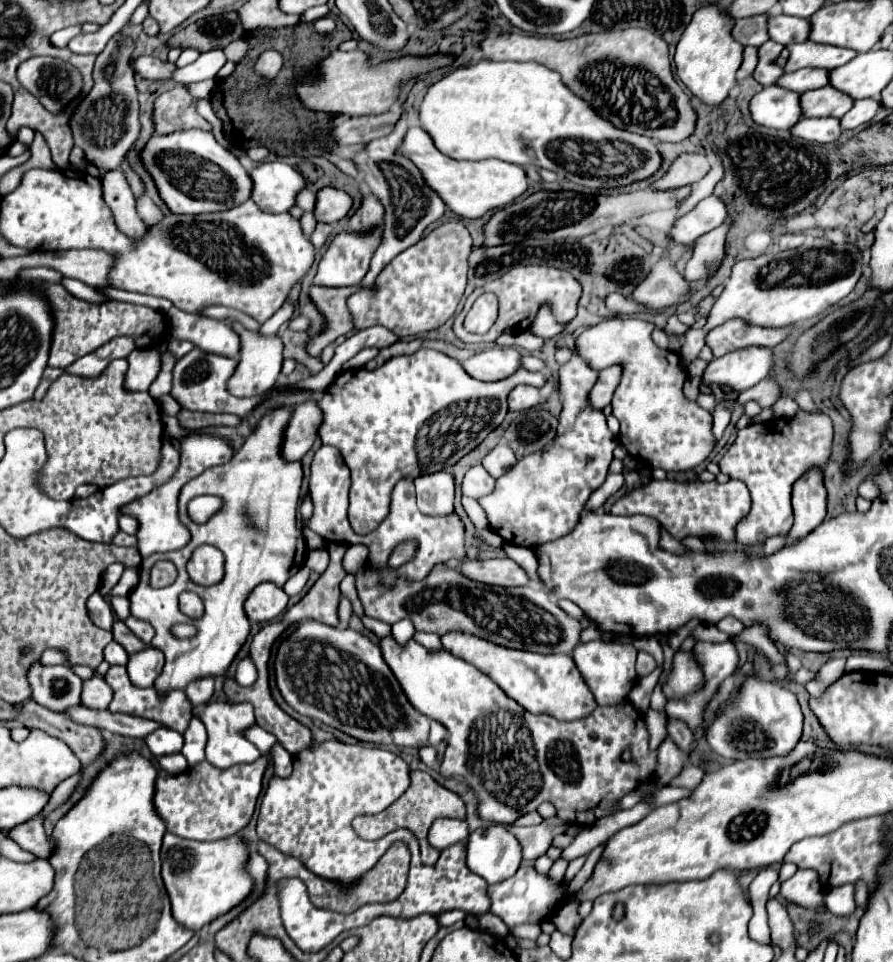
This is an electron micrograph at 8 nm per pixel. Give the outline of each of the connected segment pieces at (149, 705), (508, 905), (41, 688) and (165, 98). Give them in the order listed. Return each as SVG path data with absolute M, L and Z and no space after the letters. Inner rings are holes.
M119 665L109 667L109 671L105 675L105 681L113 689L113 701L109 705L109 711L111 713L127 713L127 715L151 719L151 721L157 721L157 723L161 723L161 725L165 725L169 729L179 731L179 733L183 733L187 729L187 725L191 721L191 715L193 715L193 705L187 699L187 695L185 695L183 689L171 689L165 695L161 695L155 687L141 689L141 687L137 687L137 685L133 685L129 681L127 669L125 667L119 667Z
M523 865L511 879L495 887L489 887L491 913L499 915L509 929L523 923L543 923L551 919L557 907L569 897L567 889L569 889L569 881L565 877L559 883L555 883L555 879L549 879L547 873L539 873L533 865Z
M31 663L27 671L31 687L31 699L51 711L65 711L71 705L79 705L81 679L67 665L43 665Z
M183 85L159 95L153 103L153 123L155 133L165 135L179 129L207 129L211 131L211 123L205 121L193 107L193 97L187 93Z

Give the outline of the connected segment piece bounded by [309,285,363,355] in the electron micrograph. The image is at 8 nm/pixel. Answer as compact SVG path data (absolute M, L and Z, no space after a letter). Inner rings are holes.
M313 285L309 295L313 299L313 303L319 307L319 311L327 317L327 329L319 335L313 337L309 343L309 351L311 355L321 355L323 347L333 343L339 335L351 333L353 331L353 319L351 313L347 309L347 299L361 291L363 287L353 285L353 287L319 287Z

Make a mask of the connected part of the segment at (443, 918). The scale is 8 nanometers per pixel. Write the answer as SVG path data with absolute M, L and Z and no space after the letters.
M445 911L445 913L441 913L439 917L437 917L437 921L439 921L439 925L441 927L449 927L449 925L453 925L453 923L457 923L457 921L463 921L467 917L467 913L463 913L463 911Z

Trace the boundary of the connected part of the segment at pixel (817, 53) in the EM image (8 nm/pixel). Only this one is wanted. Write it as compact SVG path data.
M797 43L797 45L787 45L791 51L789 61L785 65L785 71L797 71L803 67L819 67L825 71L837 69L845 63L849 63L857 53L851 49L843 47L833 47L833 45L821 45L821 43Z

